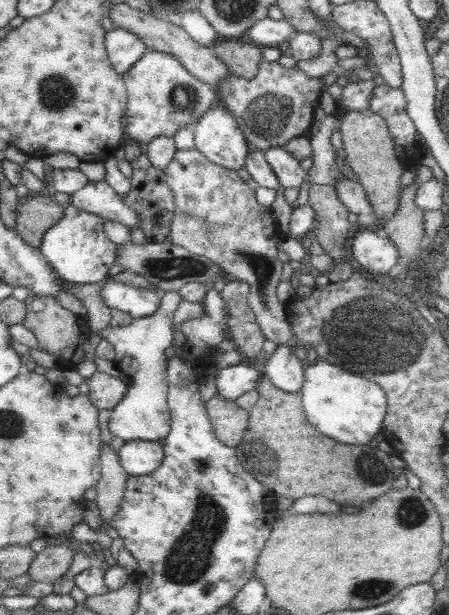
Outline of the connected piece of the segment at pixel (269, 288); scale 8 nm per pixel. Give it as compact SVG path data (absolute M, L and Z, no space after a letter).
M197 148L178 150L167 167L167 174L177 205L167 240L213 260L230 278L249 283L249 307L252 307L265 339L276 345L293 345L292 327L285 321L285 305L275 299L283 263L275 257L271 209L255 203L254 190L249 189L235 171L213 162Z

